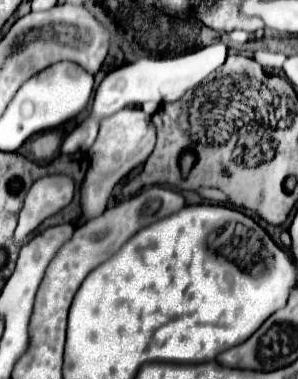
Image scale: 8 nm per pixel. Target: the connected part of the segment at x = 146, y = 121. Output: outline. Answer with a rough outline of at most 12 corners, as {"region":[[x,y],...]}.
{"region":[[143,109],[101,119],[81,185],[85,219],[155,147]]}

